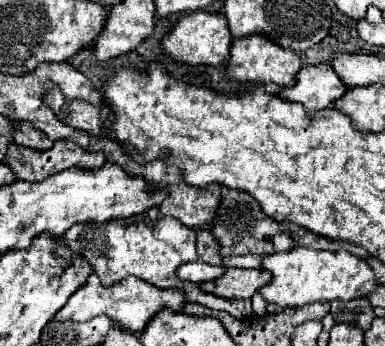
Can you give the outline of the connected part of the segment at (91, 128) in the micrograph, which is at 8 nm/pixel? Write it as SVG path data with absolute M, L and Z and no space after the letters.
M72 100L70 114L66 114L62 120L68 122L70 126L76 126L76 128L92 134L92 136L96 136L102 126L100 124L100 108L88 104L84 100Z

